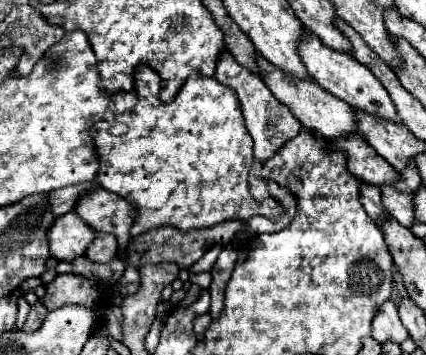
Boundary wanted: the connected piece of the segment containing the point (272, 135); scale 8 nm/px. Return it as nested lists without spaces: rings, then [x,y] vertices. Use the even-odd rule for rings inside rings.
[[[222,50],[220,62],[216,64],[216,78],[220,84],[232,88],[240,100],[242,114],[246,118],[246,128],[254,140],[254,156],[264,163],[286,143],[299,134],[302,129],[300,122],[294,118],[294,114],[274,98],[274,94],[266,88],[262,78],[258,74],[252,74],[248,68],[234,62],[234,58],[228,54],[228,50]]]

